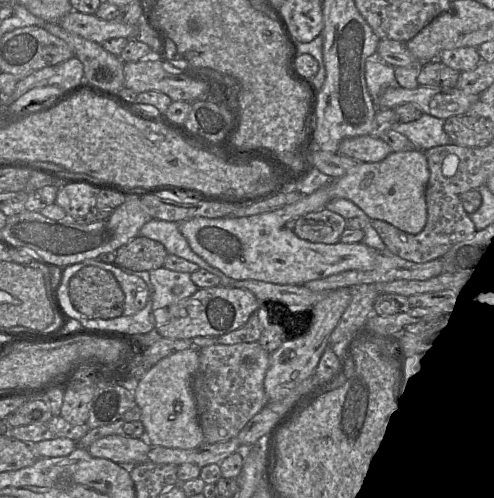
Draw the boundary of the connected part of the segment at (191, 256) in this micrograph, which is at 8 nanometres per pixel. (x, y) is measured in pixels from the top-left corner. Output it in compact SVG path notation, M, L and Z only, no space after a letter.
M151 219L142 226L138 236L144 236L158 241L164 245L169 254L184 258L197 264L200 268L215 274L220 278L221 286L233 285L234 279L211 266L191 249L188 241L180 232L178 222Z

